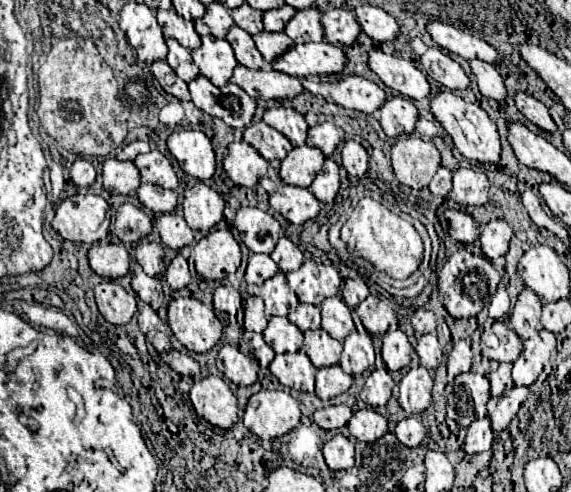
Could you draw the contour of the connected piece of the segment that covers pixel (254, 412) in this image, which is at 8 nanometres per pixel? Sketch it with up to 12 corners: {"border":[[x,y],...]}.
{"border":[[259,391],[243,423],[271,441],[293,431],[299,401],[289,391]]}

